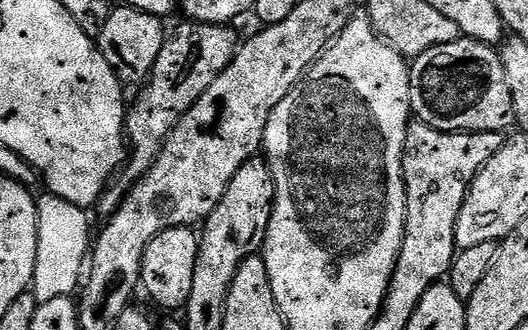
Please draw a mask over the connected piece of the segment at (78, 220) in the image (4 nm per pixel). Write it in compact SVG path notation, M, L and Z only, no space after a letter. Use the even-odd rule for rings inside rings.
M56 200L49 201L37 203L38 255L32 297L38 304L57 298L69 298L79 289L86 259L92 249L92 233L90 234L90 222L86 219L87 211Z

